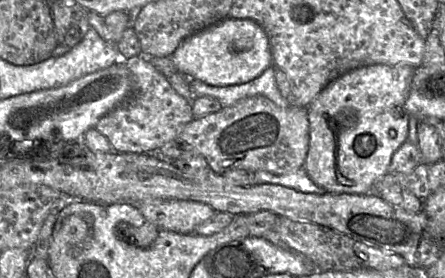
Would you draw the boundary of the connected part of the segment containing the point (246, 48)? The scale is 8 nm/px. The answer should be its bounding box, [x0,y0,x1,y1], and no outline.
[170,17,273,86]

